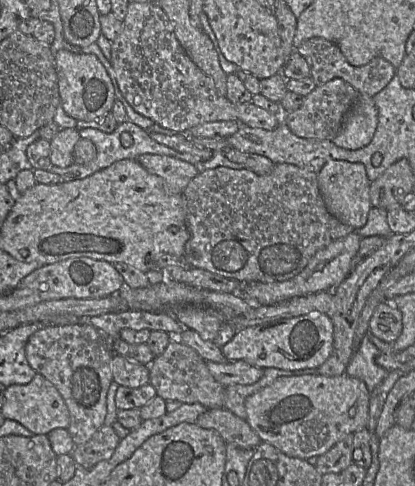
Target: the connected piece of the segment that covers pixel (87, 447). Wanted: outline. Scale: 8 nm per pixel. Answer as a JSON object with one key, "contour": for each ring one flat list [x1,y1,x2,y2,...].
{"contour":[[104,424,87,442,75,446,71,455,77,465,92,468,98,462,111,458,120,440,115,430]]}

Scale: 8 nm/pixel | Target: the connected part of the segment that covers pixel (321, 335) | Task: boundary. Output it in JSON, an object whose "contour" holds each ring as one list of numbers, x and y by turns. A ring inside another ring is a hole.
{"contour":[[310,313,294,318,276,317,263,324,238,330,234,337,221,347,228,361,242,360,261,368,276,368,282,370,300,370,320,367,331,355,333,350,333,323,327,314]]}

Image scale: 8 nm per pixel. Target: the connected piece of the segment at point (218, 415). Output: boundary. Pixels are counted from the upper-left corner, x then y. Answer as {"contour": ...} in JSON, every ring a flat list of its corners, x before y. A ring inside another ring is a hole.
{"contour":[[224,408,207,410,198,417,196,424,217,432,226,444,240,449,255,450,262,442,246,420]]}

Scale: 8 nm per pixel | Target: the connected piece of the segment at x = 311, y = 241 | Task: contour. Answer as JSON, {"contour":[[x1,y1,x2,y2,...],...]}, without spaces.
{"contour":[[288,163,275,164,271,173,263,176,246,168,224,166,199,172,182,193,190,234,185,244,184,258,195,268,235,279,240,283,283,282,297,276,319,250,355,230,327,210,319,191,317,175]]}

